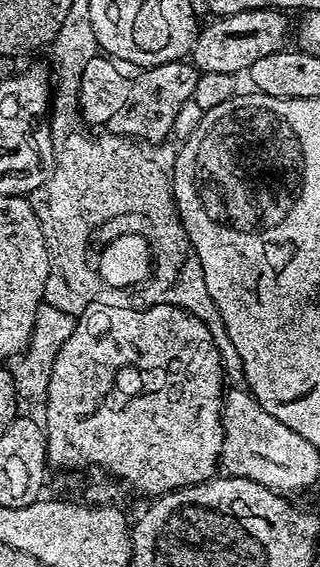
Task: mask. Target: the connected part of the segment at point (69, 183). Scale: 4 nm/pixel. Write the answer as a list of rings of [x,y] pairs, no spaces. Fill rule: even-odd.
[[[62,43],[55,44],[54,69],[52,68],[52,106],[50,138],[53,147],[53,171],[41,194],[42,202],[36,208],[42,237],[46,241],[48,251],[48,275],[43,280],[42,295],[44,301],[57,310],[77,315],[88,306],[95,304],[100,288],[96,254],[113,238],[124,234],[142,236],[153,253],[152,276],[148,281],[150,287],[150,305],[175,305],[200,319],[208,327],[216,347],[220,351],[222,371],[225,380],[230,383],[245,382],[244,363],[240,363],[240,355],[236,347],[232,347],[232,339],[228,339],[228,331],[220,319],[220,311],[216,303],[212,303],[212,295],[208,295],[208,287],[204,284],[204,267],[200,267],[200,259],[188,239],[178,214],[178,205],[174,199],[174,169],[178,149],[170,143],[140,141],[125,135],[105,135],[106,137],[89,137],[87,126],[80,113],[78,90],[66,89],[66,49]]]

